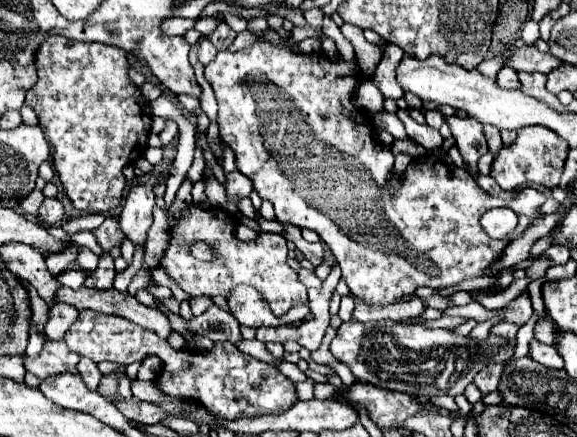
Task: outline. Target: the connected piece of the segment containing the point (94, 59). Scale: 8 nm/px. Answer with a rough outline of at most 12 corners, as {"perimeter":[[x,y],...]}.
{"perimeter":[[47,36],[25,96],[73,206],[113,212],[151,106],[127,54]]}

